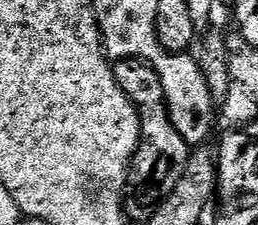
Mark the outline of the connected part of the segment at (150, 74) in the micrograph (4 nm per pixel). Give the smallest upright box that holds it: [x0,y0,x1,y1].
[113,58,191,201]

